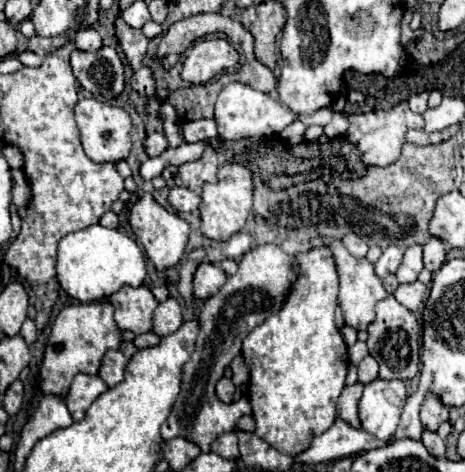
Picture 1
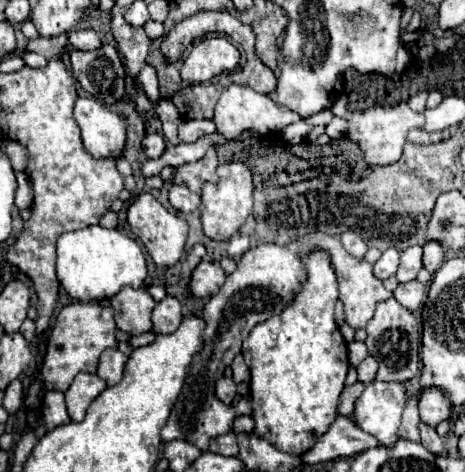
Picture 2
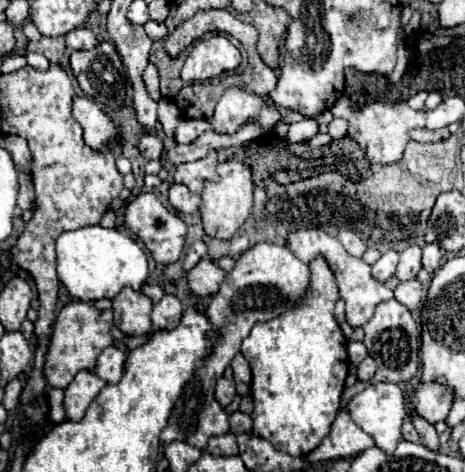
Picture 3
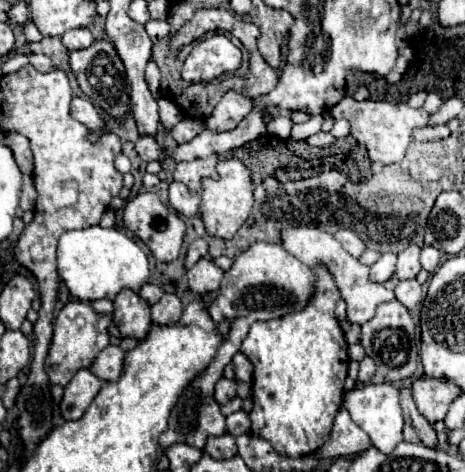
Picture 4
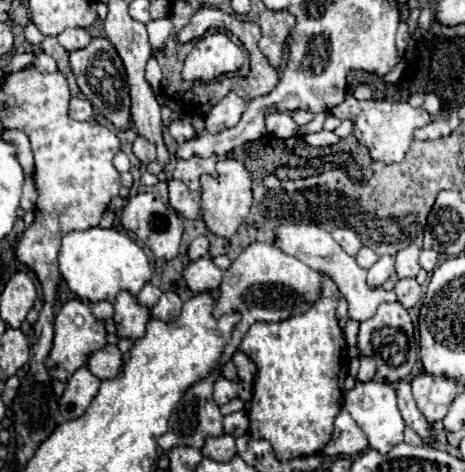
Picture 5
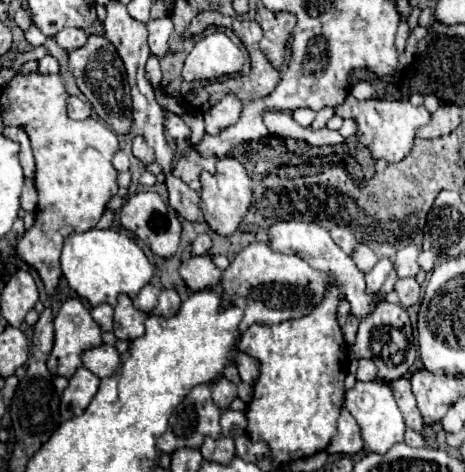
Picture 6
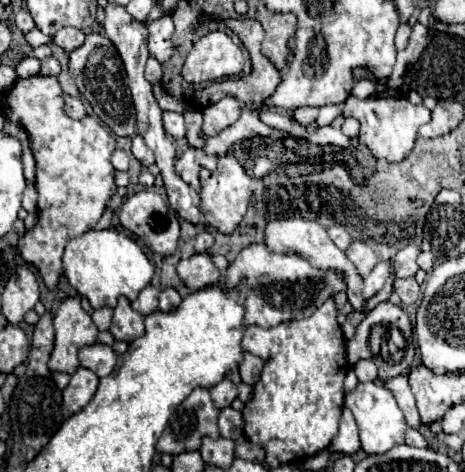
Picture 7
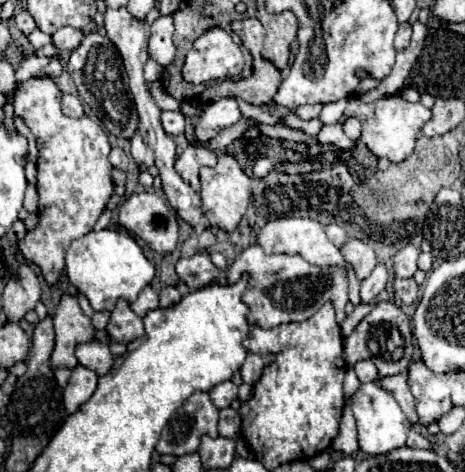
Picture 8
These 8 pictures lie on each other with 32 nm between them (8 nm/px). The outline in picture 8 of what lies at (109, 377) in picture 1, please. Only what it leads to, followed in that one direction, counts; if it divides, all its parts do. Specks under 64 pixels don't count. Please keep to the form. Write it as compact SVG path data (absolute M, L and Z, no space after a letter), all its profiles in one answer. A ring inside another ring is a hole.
M92 338L84 344L76 344L76 360L80 366L94 370L98 376L106 374L114 364L114 358L110 354L108 344L100 342L96 338Z

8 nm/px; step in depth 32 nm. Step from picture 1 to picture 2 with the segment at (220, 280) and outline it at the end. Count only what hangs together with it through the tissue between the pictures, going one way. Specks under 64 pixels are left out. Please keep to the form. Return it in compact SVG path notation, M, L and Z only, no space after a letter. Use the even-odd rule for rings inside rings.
M202 260L190 274L190 290L196 298L214 296L224 284L224 280L226 280L226 274L216 262Z

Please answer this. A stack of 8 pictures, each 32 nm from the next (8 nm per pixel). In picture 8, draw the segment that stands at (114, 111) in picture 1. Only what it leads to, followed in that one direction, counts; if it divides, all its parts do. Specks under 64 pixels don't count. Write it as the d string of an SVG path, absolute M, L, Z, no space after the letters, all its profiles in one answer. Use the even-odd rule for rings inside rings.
M62 94L62 108L64 108L64 114L72 116L72 118L78 118L84 114L82 102L72 94Z

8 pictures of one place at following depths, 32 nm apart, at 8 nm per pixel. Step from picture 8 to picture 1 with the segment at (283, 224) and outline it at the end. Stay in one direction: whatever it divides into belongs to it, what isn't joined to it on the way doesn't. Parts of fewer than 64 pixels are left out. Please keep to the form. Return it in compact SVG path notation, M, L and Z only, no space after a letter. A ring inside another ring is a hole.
M330 240L326 246L332 250L336 270L338 270L338 280L340 280L340 294L338 302L344 310L344 320L350 328L354 330L366 330L368 324L374 320L374 306L378 300L384 300L388 292L382 286L382 280L374 274L374 266L366 258L354 258L340 240Z

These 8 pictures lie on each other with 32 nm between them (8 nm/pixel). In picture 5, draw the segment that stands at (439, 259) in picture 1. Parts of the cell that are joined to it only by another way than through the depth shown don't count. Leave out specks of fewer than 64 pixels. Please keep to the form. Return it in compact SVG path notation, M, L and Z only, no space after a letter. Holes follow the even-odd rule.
M422 250L418 262L420 262L420 266L422 266L426 272L432 272L434 266L436 266L436 262L438 262L438 254L436 254L434 250Z

